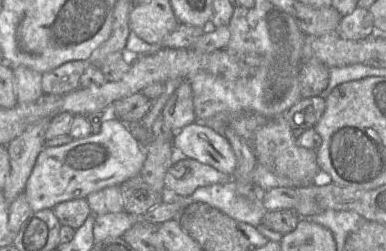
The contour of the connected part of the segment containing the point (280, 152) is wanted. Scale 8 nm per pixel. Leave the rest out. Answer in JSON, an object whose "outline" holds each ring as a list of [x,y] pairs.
{"outline":[[[284,115],[269,119],[255,131],[252,137],[252,148],[257,164],[277,177],[292,180],[293,187],[325,185],[331,182],[331,177],[322,172],[317,163],[317,150],[307,149],[297,143],[295,131],[289,126]]]}

